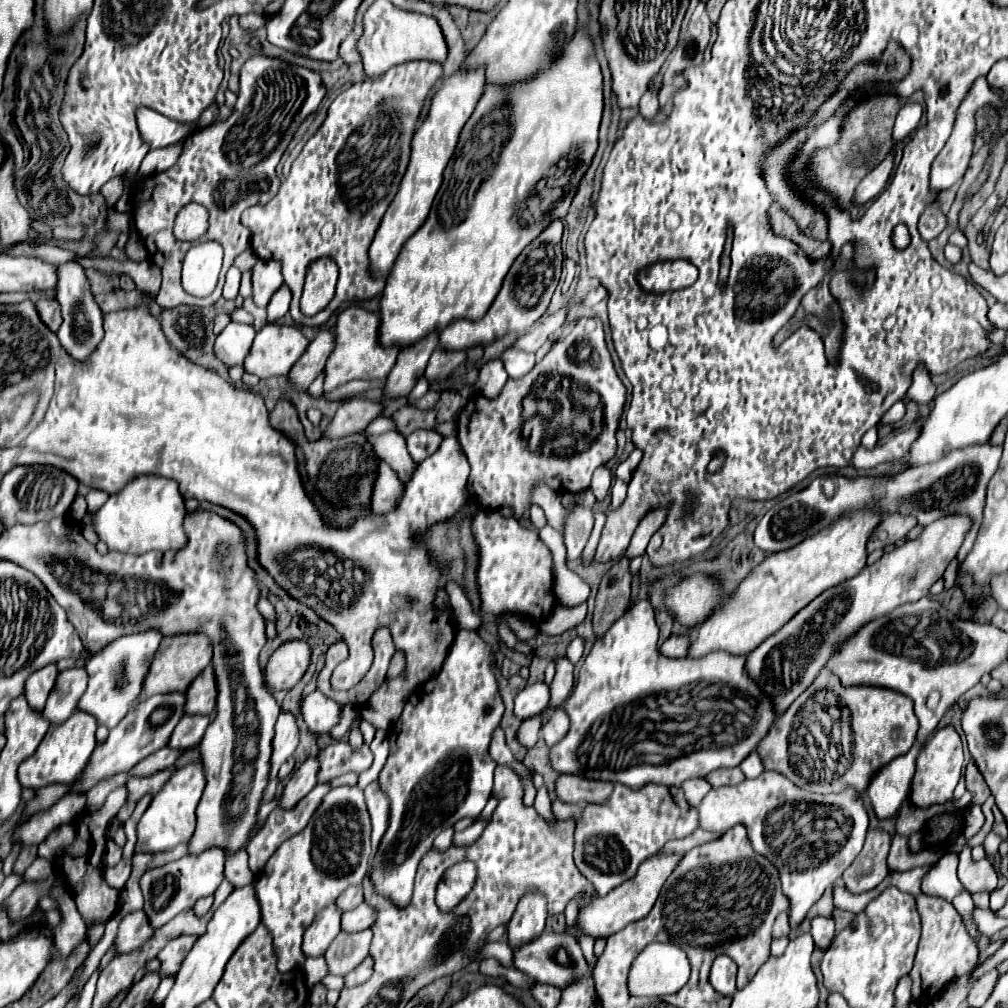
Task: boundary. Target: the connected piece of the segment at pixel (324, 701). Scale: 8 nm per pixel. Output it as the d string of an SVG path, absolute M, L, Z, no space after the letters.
M312 692L302 696L300 710L308 728L316 734L330 732L342 720L342 706L334 700L328 700L322 692Z

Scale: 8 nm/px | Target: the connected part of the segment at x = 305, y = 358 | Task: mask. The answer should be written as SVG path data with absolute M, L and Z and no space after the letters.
M320 332L310 342L306 352L298 358L298 362L290 368L288 380L298 390L306 390L314 382L314 378L324 370L324 364L326 364L326 358L328 358L332 346L334 346L334 334L332 332Z

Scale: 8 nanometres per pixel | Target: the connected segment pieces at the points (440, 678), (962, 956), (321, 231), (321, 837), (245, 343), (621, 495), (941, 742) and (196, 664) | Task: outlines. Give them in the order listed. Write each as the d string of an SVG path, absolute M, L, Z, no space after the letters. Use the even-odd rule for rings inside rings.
M458 630L440 674L416 688L404 706L402 716L390 730L390 756L378 778L380 790L390 800L390 818L372 860L370 880L376 892L386 896L396 908L408 906L408 900L412 900L416 868L420 858L432 848L434 838L442 830L452 828L460 818L478 818L490 798L496 762L488 754L488 744L504 712L492 662L494 656L478 632Z
M918 894L916 896L918 912L922 918L922 938L918 944L918 954L914 960L914 968L910 972L910 978L914 982L912 986L912 1000L914 1002L928 1002L940 994L940 990L950 984L956 976L964 976L978 964L978 944L974 938L968 936L962 916L956 912L956 908L946 902L944 898Z
M416 60L392 66L380 78L350 86L332 102L324 124L294 160L278 194L268 204L256 204L244 210L242 222L252 232L250 242L256 256L282 264L284 282L292 290L290 316L296 324L320 326L342 302L368 300L384 290L386 278L370 278L368 274L368 246L398 192L410 160L410 144L424 100L440 78L442 64ZM380 112L394 114L398 130L380 134L374 128L364 128L364 124ZM320 256L330 256L338 264L340 278L336 294L324 310L314 316L304 316L298 310L304 270L310 260Z
M340 786L330 790L318 810L314 812L310 824L298 832L296 836L288 838L284 844L278 846L278 850L272 854L272 858L266 862L260 874L256 874L254 880L254 892L260 902L262 910L262 924L268 928L268 932L274 938L276 946L276 958L278 958L278 972L288 972L292 968L304 966L304 954L300 950L302 934L312 924L312 918L326 906L334 904L340 892L344 892L348 886L362 884L366 872L368 872L368 860L372 854L370 846L370 816L366 810L364 794L356 786Z
M228 324L214 342L214 356L228 368L240 366L252 348L254 334L250 324Z
M616 480L614 482L614 486L612 486L612 490L610 490L610 506L604 510L604 514L610 514L619 508L626 498L626 482L622 482L622 480Z
M954 726L940 728L920 750L918 760L916 760L916 776L912 782L912 794L910 800L916 806L932 806L932 804L942 804L948 802L954 794L954 788L960 780L962 774L962 764L964 764L964 750L962 750L962 738L956 732Z
M180 634L180 636L162 638L152 658L152 666L148 668L148 674L144 678L138 702L144 702L144 698L150 698L154 694L186 692L190 682L210 664L210 660L212 660L212 646L204 634Z

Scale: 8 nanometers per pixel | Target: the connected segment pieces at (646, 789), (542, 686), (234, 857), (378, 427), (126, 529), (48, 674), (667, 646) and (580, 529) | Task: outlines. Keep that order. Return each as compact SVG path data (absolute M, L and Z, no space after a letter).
M614 784L614 790L604 804L586 804L576 826L574 862L580 872L592 882L600 896L630 880L638 866L660 852L674 838L684 838L698 828L696 808L690 806L680 788L648 784L632 790L624 784Z
M546 682L528 684L524 690L518 692L518 696L514 700L514 714L520 720L532 718L532 716L540 714L542 710L546 710L548 702L550 702L550 686Z
M238 850L236 854L230 854L226 858L226 880L230 880L234 886L246 886L254 880L254 874L248 866L248 854L246 850Z
M374 418L366 428L368 434L382 434L382 432L390 432L390 430L394 430L394 424L390 418Z
M146 474L128 482L128 486L124 486L120 492L110 494L108 502L100 510L88 512L82 524L92 526L98 538L108 544L108 550L140 556L150 550L166 552L182 548L186 544L182 530L184 514L186 508L184 498L178 492L178 482L164 476Z
M48 664L42 670L36 670L36 674L28 676L28 682L24 684L24 696L32 710L36 710L36 712L44 710L46 698L54 686L56 676L58 676L58 670L54 664Z
M672 634L672 636L660 646L660 654L672 656L672 658L684 658L688 646L690 646L690 636Z
M564 494L562 504L572 508L572 514L566 520L566 532L564 532L568 560L578 560L582 550L584 550L584 544L590 536L590 530L594 524L594 514L588 508L580 508L572 494Z

